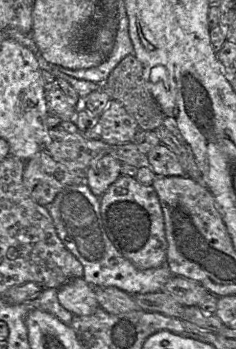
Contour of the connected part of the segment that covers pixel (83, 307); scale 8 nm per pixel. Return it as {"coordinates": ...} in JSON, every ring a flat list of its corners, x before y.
{"coordinates":[[76,278,57,289,60,304,73,315,89,316,100,307,94,287,85,279]]}

